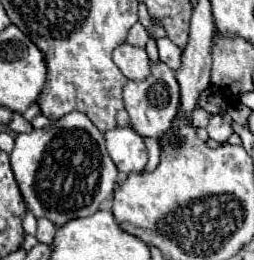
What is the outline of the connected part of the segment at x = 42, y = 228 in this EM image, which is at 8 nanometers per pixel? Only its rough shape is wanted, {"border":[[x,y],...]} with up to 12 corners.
{"border":[[38,218],[36,238],[52,242],[56,226],[46,218]]}

